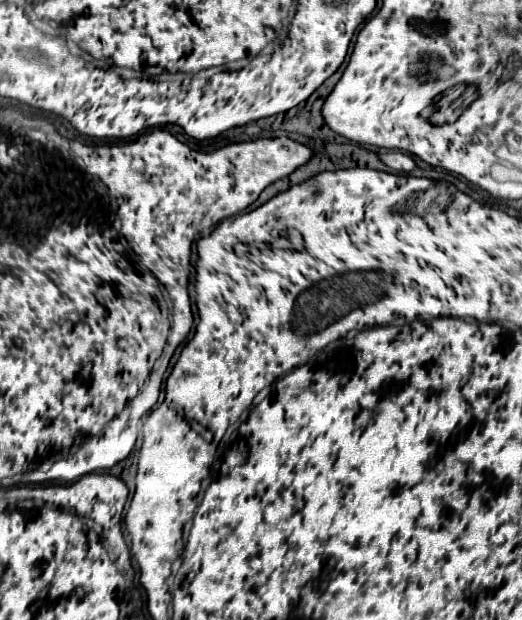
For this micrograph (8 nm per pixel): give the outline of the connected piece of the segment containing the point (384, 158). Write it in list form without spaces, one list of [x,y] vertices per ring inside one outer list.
[[[396,151],[382,153],[382,155],[380,155],[380,161],[382,161],[384,165],[388,165],[390,169],[394,169],[394,171],[404,171],[404,173],[410,173],[410,171],[416,167],[414,161],[412,161],[412,157],[404,155],[404,153],[396,153]]]

